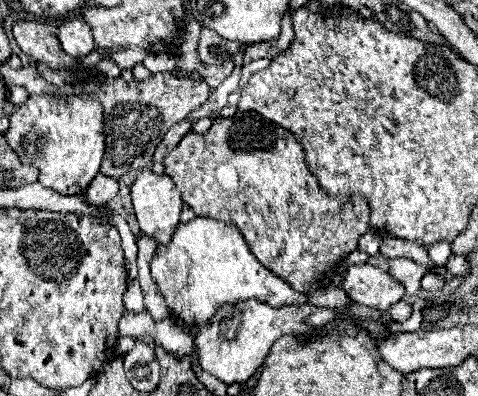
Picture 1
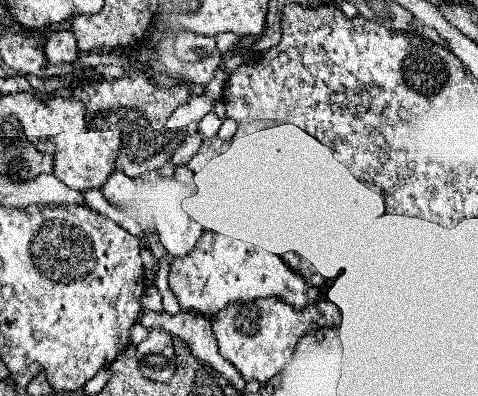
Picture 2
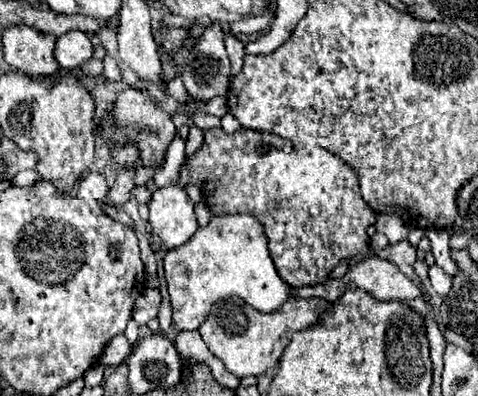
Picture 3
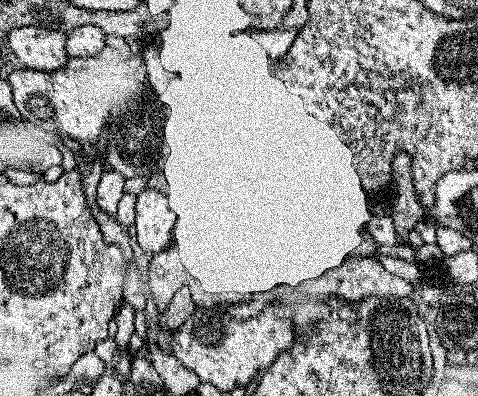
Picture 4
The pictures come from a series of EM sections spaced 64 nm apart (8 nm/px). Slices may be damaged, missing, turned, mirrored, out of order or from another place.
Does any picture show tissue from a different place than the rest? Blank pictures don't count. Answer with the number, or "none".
none

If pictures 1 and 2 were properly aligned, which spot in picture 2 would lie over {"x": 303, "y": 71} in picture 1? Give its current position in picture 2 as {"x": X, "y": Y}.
{"x": 291, "y": 74}

